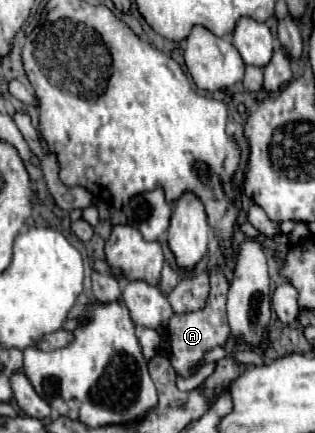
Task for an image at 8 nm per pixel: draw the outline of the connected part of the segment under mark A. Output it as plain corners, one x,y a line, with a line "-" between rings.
215,266
209,272
211,278
211,292
207,298
207,304
201,310
195,312
185,312
185,314
173,314
167,326
167,334
171,340
171,352
169,352
169,362
173,364
173,370
177,376
189,378
197,374
197,370
205,362
205,354
213,350
215,346
223,346
227,340
233,340
227,316
225,316
225,302
227,302
227,292
229,292
229,280
225,278
223,270

